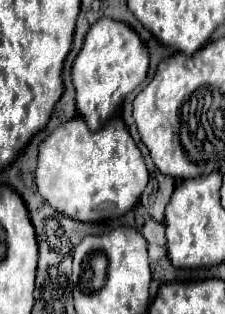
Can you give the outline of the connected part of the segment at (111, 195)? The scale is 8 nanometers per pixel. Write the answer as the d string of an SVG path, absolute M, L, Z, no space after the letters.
M73 118L71 122L55 128L53 134L47 136L39 146L39 162L35 170L35 182L37 182L39 194L57 212L71 216L73 220L79 220L79 222L101 222L107 218L127 214L137 204L141 192L147 186L147 180L149 180L149 172L143 162L143 156L135 146L121 118L109 120L103 128L99 128L99 132L91 132L81 118Z

